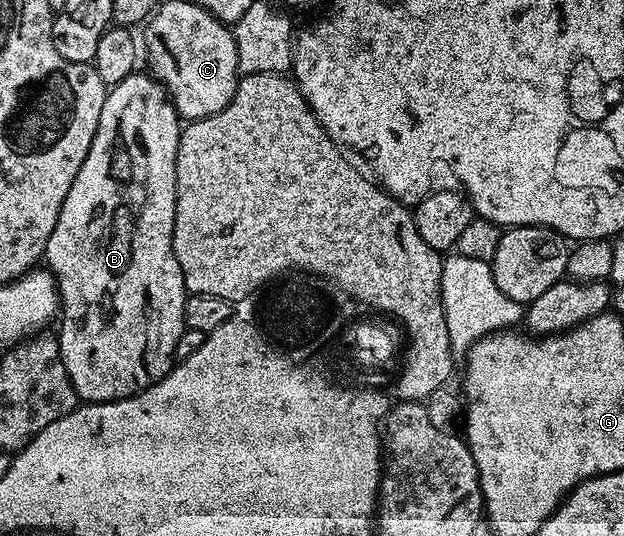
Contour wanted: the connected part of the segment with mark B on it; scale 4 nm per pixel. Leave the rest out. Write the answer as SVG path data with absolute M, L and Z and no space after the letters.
M147 71L132 72L122 82L108 88L108 97L102 102L102 114L98 114L98 130L94 134L94 142L86 154L86 162L78 170L74 178L74 186L70 186L70 194L66 194L66 202L62 202L62 210L58 214L58 222L54 226L54 234L44 247L43 263L52 277L56 280L56 289L60 291L60 307L62 315L59 317L60 357L62 366L66 366L66 374L70 374L70 382L74 386L77 397L89 404L101 404L111 400L124 400L128 396L135 396L151 384L156 384L168 376L168 371L176 360L178 338L182 338L185 330L184 301L186 289L182 270L178 266L178 258L174 258L172 249L172 235L174 234L174 214L176 213L176 155L180 145L182 131L182 117L176 112L168 91L155 76Z

